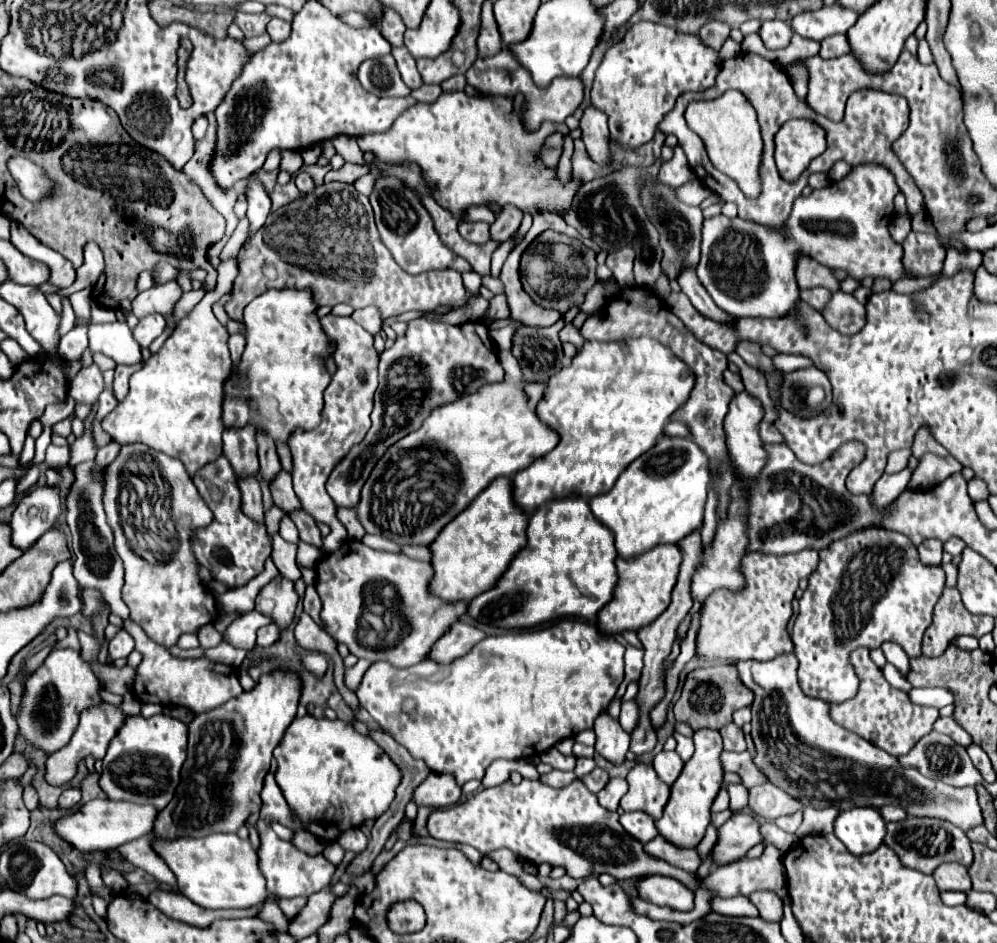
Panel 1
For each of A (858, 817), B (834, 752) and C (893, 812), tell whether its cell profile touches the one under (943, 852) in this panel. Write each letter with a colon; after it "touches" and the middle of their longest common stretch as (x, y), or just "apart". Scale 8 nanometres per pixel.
A: touches (885, 832)
B: touches (940, 818)
C: touches (898, 821)

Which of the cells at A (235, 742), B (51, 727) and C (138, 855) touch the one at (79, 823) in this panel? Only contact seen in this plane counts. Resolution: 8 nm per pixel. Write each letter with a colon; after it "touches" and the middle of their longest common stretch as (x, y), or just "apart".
A: touches (154, 822)
B: apart
C: touches (134, 839)

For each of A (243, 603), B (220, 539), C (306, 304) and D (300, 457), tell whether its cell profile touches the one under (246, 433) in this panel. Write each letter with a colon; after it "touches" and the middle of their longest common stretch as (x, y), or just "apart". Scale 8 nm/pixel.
A: apart
B: touches (230, 465)
C: touches (242, 427)
D: apart

